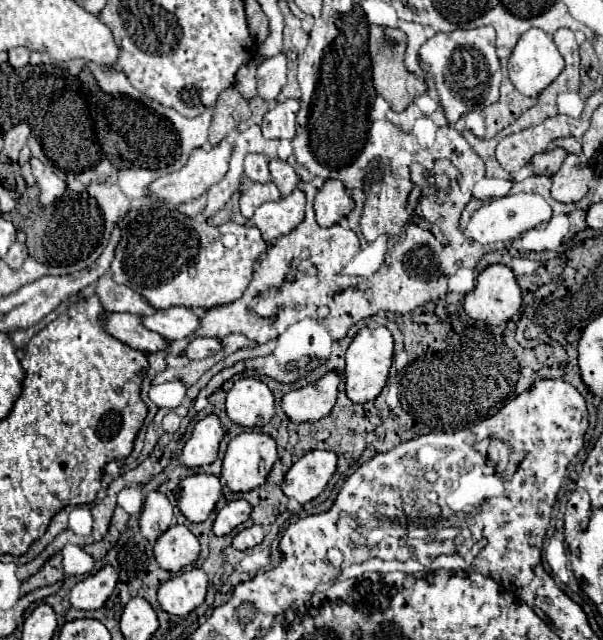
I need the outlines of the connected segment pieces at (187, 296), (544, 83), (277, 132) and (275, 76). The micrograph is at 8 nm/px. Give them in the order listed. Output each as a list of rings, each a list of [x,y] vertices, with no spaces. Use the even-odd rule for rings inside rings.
[[[151,210],[123,226],[123,234],[117,244],[111,270],[115,274],[113,280],[117,284],[129,286],[139,294],[145,294],[147,302],[151,302],[157,310],[165,310],[171,306],[209,310],[213,306],[235,302],[243,296],[253,276],[253,264],[265,250],[267,242],[263,240],[257,226],[241,226],[235,222],[211,226],[207,222],[197,222],[195,218],[183,216],[177,210]]]
[[[531,28],[529,32],[525,32],[521,36],[521,40],[517,42],[517,46],[509,58],[509,66],[507,66],[513,86],[523,96],[529,96],[529,98],[537,98],[563,72],[563,68],[565,68],[565,62],[557,50],[553,38],[539,28]]]
[[[285,100],[269,110],[263,118],[261,130],[265,138],[287,138],[295,136],[295,116],[299,110],[299,100]]]
[[[277,54],[275,58],[267,58],[257,68],[257,96],[263,100],[277,100],[281,88],[287,82],[287,58],[285,54]]]

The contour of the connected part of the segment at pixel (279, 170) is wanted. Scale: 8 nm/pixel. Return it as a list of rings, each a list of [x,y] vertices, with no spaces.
[[[273,160],[273,162],[269,162],[269,170],[271,182],[279,188],[279,192],[281,192],[283,196],[289,196],[289,194],[297,188],[299,178],[297,178],[297,174],[295,174],[295,170],[293,170],[291,164]]]

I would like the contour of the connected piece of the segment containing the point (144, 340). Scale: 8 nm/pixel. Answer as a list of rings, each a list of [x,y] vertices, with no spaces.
[[[111,312],[111,314],[103,314],[103,320],[105,320],[105,328],[111,336],[115,336],[117,340],[129,344],[131,348],[143,350],[147,354],[165,350],[169,344],[165,338],[161,338],[161,334],[147,330],[143,326],[141,316],[137,316],[137,314]]]

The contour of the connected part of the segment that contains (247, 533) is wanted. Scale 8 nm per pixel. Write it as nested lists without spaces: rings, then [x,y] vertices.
[[[249,526],[249,528],[243,528],[233,538],[233,548],[235,550],[249,550],[249,548],[255,548],[257,544],[261,544],[263,538],[265,538],[265,528],[263,526]]]

